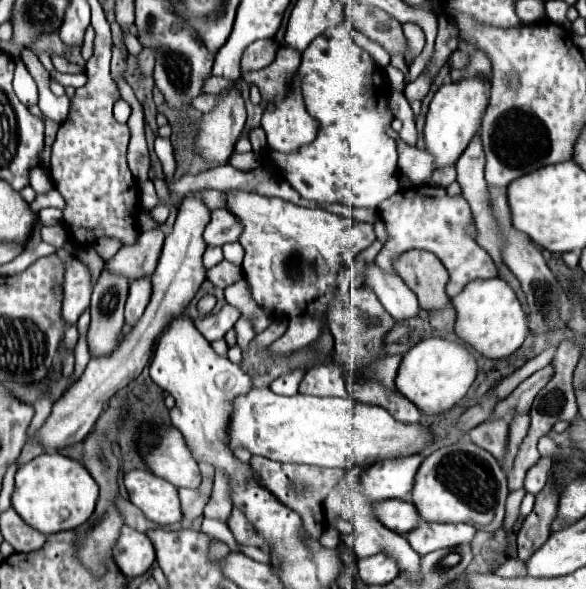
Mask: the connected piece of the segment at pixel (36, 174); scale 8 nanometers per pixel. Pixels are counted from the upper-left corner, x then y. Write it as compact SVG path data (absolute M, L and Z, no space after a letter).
M36 166L36 168L30 170L30 186L32 186L38 194L46 194L46 192L52 190L54 184L52 184L52 180L50 180L48 170Z

